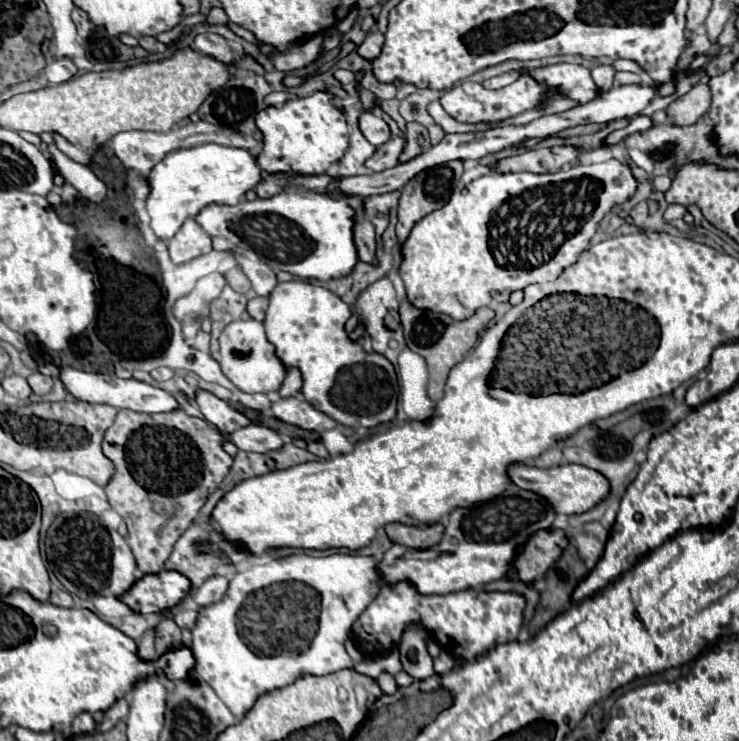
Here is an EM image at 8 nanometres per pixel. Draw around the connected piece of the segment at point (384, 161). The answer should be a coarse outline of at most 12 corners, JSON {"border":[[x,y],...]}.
{"border":[[405,137],[377,147],[365,165],[385,171],[399,163]]}

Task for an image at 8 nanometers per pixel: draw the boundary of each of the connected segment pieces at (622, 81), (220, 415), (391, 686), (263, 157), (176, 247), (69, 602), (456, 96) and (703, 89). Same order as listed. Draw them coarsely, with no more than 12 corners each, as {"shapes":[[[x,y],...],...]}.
{"shapes":[[[615,73],[615,87],[643,83],[641,75]],[[197,389],[203,417],[225,433],[251,423],[223,399]],[[381,673],[377,677],[383,693],[393,695],[397,691],[393,675]],[[329,91],[265,107],[267,173],[321,175],[349,147]],[[187,219],[167,241],[173,263],[211,251],[211,237]],[[55,589],[49,599],[53,605],[73,607],[67,591]],[[529,75],[489,91],[465,81],[439,99],[461,123],[501,121],[555,97]],[[709,77],[667,107],[671,125],[693,125],[711,107]]]}

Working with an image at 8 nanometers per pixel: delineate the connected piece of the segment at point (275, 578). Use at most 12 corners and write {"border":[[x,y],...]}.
{"border":[[373,557],[237,573],[193,627],[197,675],[241,721],[355,661]]}

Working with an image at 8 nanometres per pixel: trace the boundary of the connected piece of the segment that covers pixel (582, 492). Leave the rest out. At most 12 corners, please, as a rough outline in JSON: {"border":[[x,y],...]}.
{"border":[[511,463],[517,487],[563,515],[609,495],[607,479],[583,465],[551,469]]}

